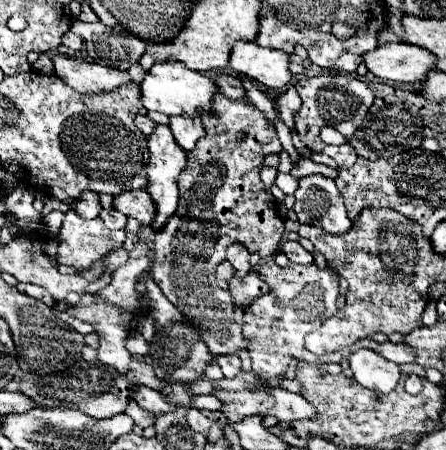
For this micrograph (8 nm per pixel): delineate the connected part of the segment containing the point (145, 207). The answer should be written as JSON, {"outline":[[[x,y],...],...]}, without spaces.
{"outline":[[[141,189],[141,191],[127,191],[123,195],[117,195],[115,197],[115,209],[125,213],[127,217],[135,217],[143,225],[153,223],[155,215],[157,215],[155,203],[153,203],[151,195],[145,189]]]}

